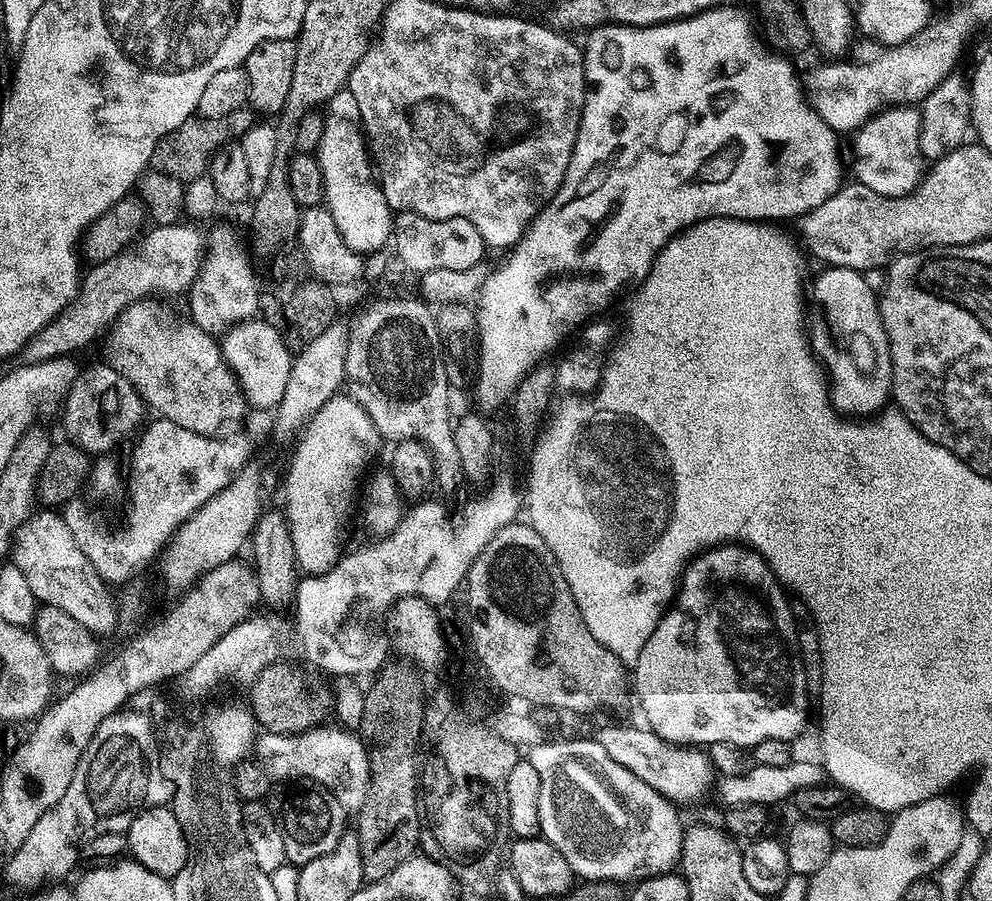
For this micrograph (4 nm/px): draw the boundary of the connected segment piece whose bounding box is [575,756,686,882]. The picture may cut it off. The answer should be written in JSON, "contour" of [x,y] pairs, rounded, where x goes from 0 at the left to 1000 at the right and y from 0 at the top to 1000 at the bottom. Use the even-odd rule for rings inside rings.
{"contour":[[[612,839],[603,840],[602,847],[604,851],[611,852],[610,861],[617,861],[617,866],[621,866],[621,883],[625,883],[625,892],[633,892],[633,928],[629,937],[629,950],[621,946],[613,950],[609,948],[609,954],[605,957],[599,957],[595,952],[581,953],[583,967],[580,971],[593,979],[603,977],[630,979],[629,977],[637,976],[647,978],[654,972],[665,972],[668,968],[678,967],[686,958],[692,920],[690,915],[685,916],[685,906],[681,902],[682,893]],[[647,897],[649,897],[649,912],[647,912]]]}

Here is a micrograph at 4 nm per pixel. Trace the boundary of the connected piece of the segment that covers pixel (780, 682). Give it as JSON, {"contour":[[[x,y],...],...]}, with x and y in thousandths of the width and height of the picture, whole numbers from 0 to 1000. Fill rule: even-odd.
{"contour":[[[731,605],[724,608],[717,608],[714,612],[707,614],[706,626],[701,626],[701,628],[698,629],[698,635],[694,635],[692,637],[692,642],[690,643],[690,661],[683,663],[683,674],[681,675],[681,679],[676,679],[676,681],[673,683],[673,688],[669,688],[669,693],[663,693],[665,696],[665,701],[659,699],[659,704],[655,704],[655,708],[651,713],[651,717],[647,717],[647,726],[643,726],[643,735],[639,738],[639,746],[641,746],[641,755],[639,750],[639,772],[641,768],[642,775],[645,776],[645,786],[647,789],[649,789],[650,801],[648,800],[648,802],[652,805],[654,809],[656,809],[658,815],[665,817],[666,820],[671,821],[676,826],[691,828],[713,828],[715,826],[719,826],[720,824],[732,824],[733,826],[739,826],[745,830],[756,832],[764,824],[772,824],[773,821],[793,821],[795,824],[801,822],[801,817],[809,810],[810,802],[813,802],[815,799],[815,780],[817,780],[815,762],[813,761],[813,748],[808,744],[803,744],[803,741],[800,739],[800,735],[792,735],[787,703],[784,700],[783,694],[782,697],[780,694],[778,694],[779,685],[776,683],[776,679],[776,685],[774,685],[774,679],[772,676],[770,676],[773,675],[772,668],[767,661],[762,661],[763,650],[770,653],[770,648],[778,648],[778,644],[774,644],[774,635],[770,635],[770,625],[770,620],[763,616],[762,613],[745,605]]]}

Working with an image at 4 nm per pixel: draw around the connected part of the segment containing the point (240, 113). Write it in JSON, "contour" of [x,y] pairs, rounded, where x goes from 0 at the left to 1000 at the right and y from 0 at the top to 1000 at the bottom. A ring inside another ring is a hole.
{"contour":[[[250,118],[236,122],[236,127],[224,131],[208,131],[199,127],[157,159],[152,185],[163,193],[171,193],[171,198],[179,198],[182,202],[198,200],[209,192],[214,172],[231,156],[241,156],[248,144],[254,142],[255,137],[256,125]]]}

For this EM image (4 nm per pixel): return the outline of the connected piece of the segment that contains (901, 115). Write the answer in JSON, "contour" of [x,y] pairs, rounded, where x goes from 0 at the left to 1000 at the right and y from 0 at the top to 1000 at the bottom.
{"contour":[[[921,118],[896,119],[868,140],[862,150],[861,191],[864,201],[891,218],[915,216],[927,205],[933,178],[926,162],[928,123]]]}

